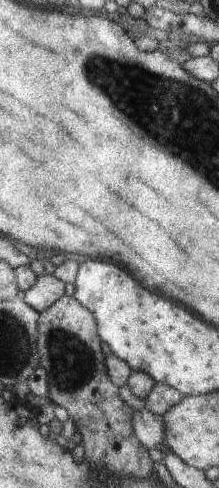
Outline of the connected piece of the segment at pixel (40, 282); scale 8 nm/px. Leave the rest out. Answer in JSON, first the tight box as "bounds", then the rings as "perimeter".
{"bounds":[24,275,65,313],"perimeter":[[[43,275],[24,294],[24,302],[40,313],[59,301],[64,294],[65,282],[55,275]]]}

